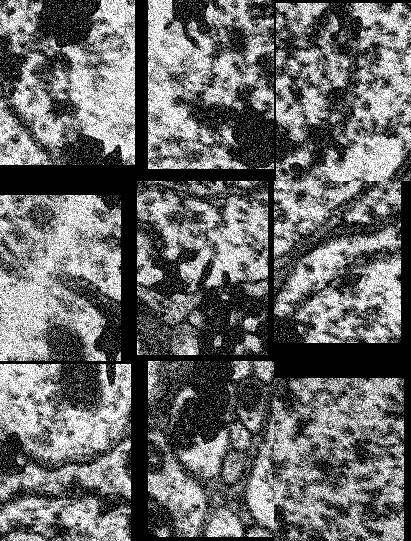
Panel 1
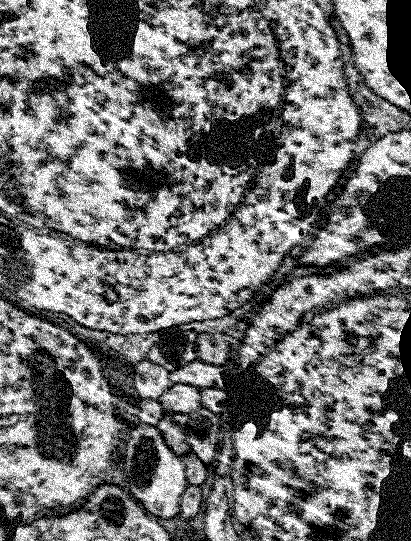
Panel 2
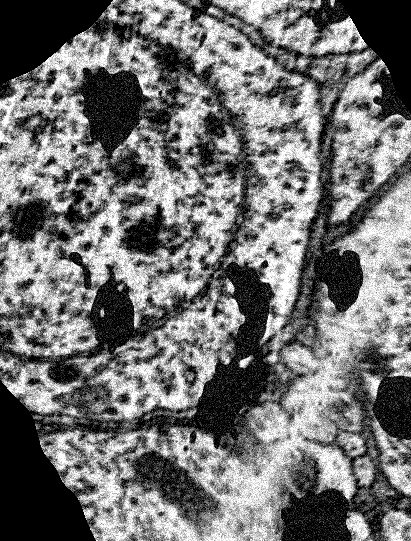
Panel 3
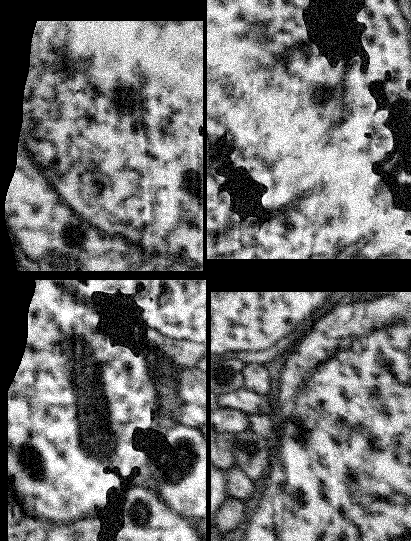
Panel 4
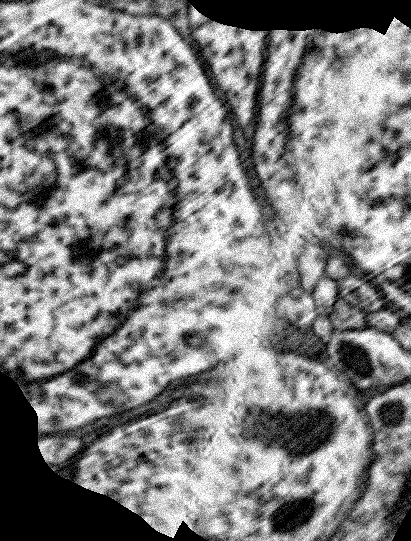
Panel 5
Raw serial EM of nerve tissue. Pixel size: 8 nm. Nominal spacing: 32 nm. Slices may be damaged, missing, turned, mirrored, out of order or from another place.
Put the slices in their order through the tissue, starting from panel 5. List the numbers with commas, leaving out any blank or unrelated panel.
5, 3, 4, 2, 1

